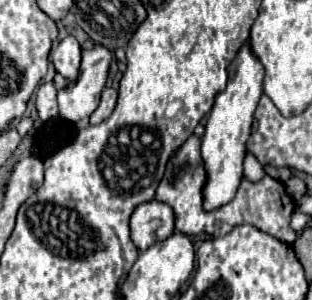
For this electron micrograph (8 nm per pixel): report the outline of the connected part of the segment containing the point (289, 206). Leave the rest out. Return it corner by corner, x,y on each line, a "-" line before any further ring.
190,136
178,150
176,154
170,158
168,166
166,166
166,174
156,190
156,200
158,202
164,202
168,206
172,206
174,214
176,214
176,230
182,232
182,234
188,234
188,236
196,236
196,234
210,234
213,237
224,236
228,234
234,226
240,226
240,224
252,224
256,226
258,230
286,242
286,244
292,244
296,240
296,232
292,232
288,228
290,224
290,216
296,208
294,200
290,198
290,194
286,192
284,184
270,178
270,176
264,176
260,182
248,182
244,180
238,188
238,194
236,198
228,204
228,206
222,206
220,210
214,210
214,212
206,212
202,208
202,186
204,186
204,180
206,180
206,172
204,172
204,164
202,164
202,158
200,158
200,138
196,136

